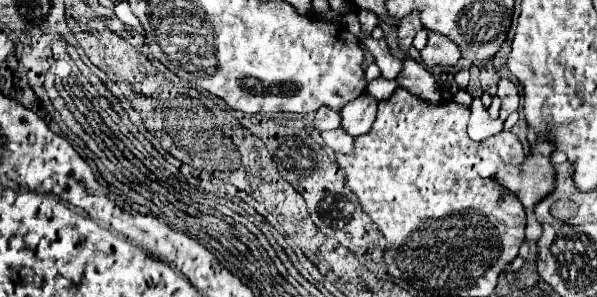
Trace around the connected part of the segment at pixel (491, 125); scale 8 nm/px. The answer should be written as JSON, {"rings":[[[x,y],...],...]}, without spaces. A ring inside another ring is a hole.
{"rings":[[[475,98],[471,102],[469,110],[471,110],[471,120],[469,120],[469,126],[467,126],[467,134],[469,134],[471,140],[481,142],[481,140],[485,140],[489,136],[495,136],[503,130],[503,122],[499,118],[493,120],[489,116],[489,112],[483,108],[481,98]]]}

